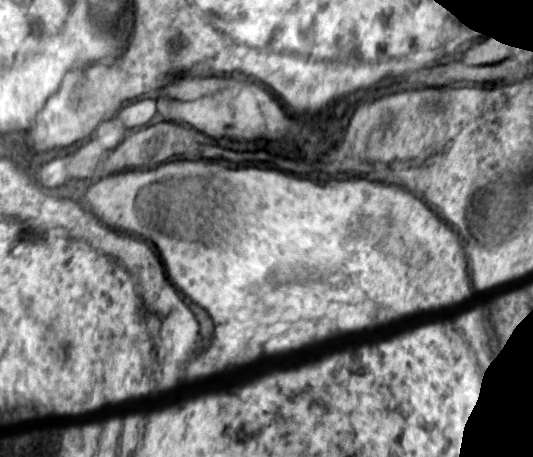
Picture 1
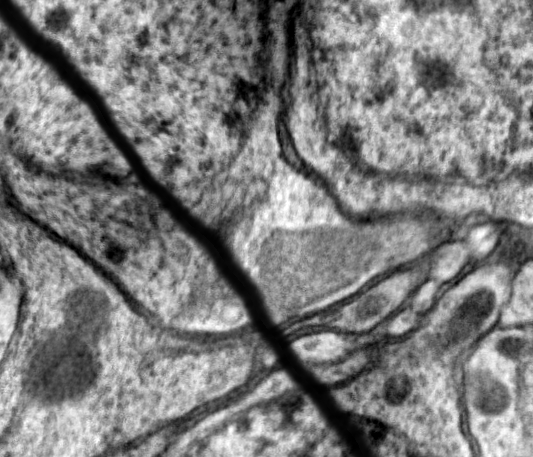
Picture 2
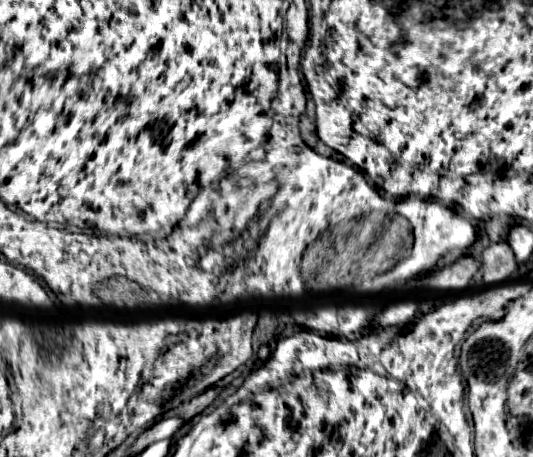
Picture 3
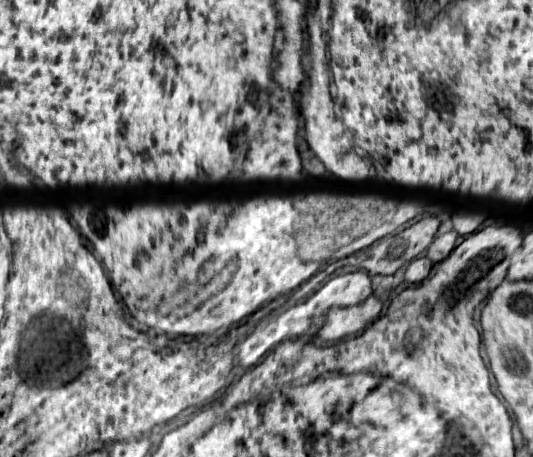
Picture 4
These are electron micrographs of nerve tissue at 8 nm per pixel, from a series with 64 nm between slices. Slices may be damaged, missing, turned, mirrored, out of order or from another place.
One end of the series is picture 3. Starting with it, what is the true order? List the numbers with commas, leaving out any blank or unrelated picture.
3, 1, 2, 4

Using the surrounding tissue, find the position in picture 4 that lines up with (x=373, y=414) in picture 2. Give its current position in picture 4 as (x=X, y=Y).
(x=393, y=370)

